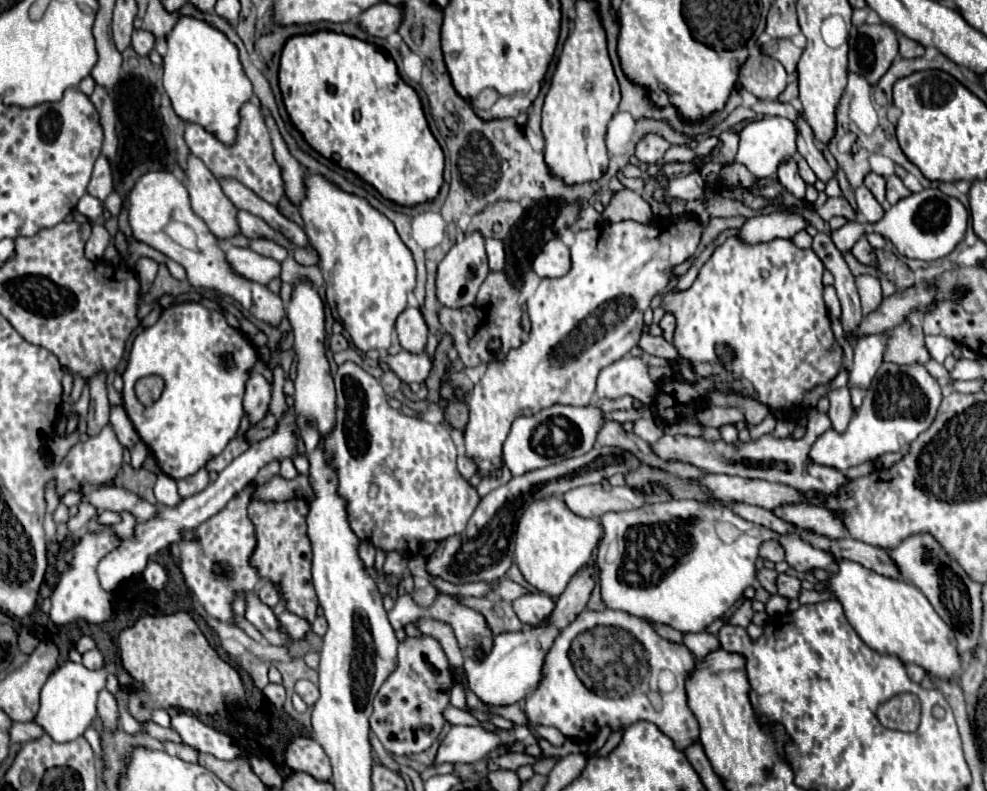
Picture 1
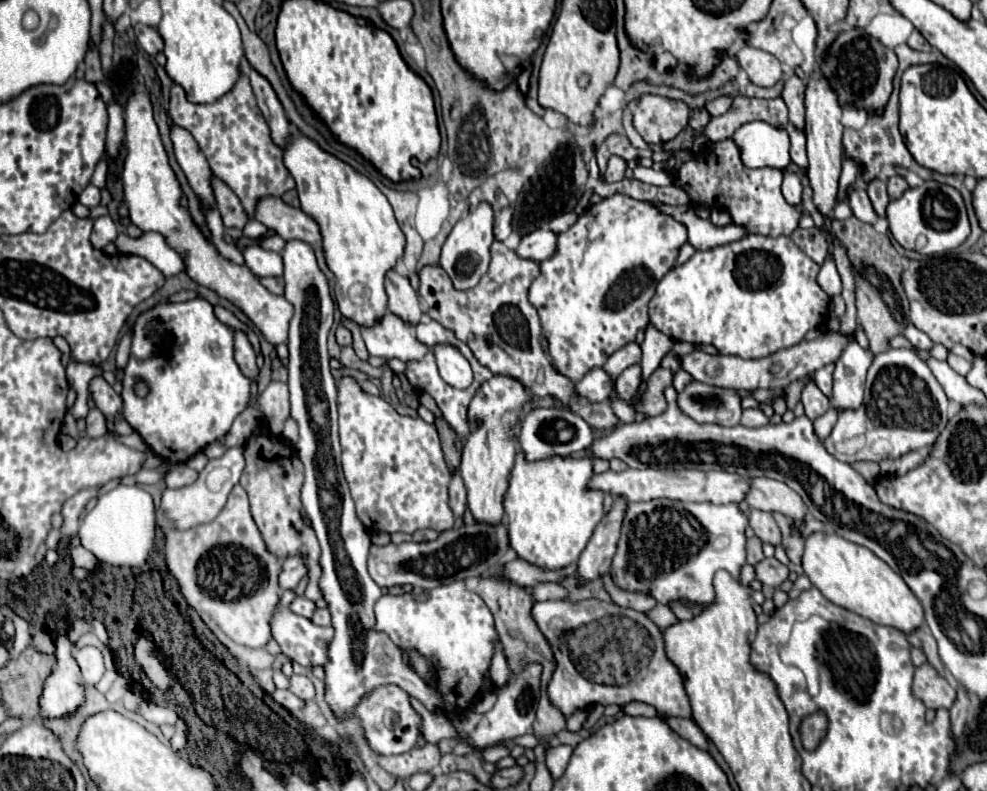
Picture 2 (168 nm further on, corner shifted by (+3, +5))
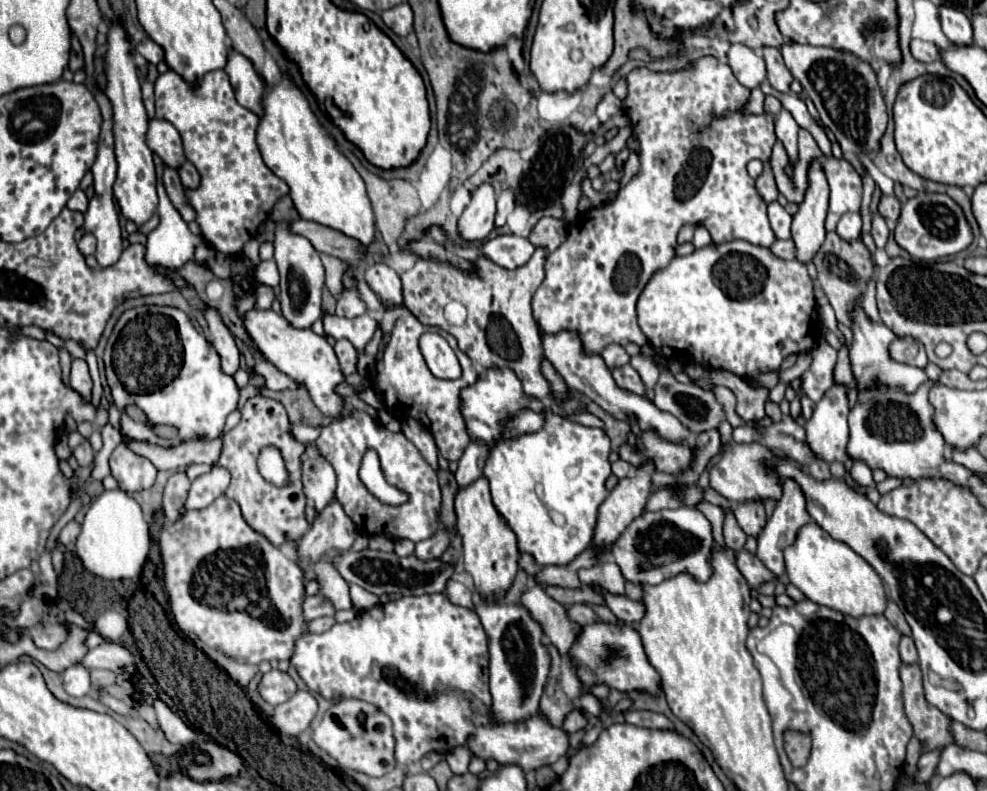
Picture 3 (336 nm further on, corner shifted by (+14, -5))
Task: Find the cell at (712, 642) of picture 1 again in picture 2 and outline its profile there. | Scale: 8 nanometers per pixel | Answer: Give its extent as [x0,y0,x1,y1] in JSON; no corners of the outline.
[647,605,679,631]

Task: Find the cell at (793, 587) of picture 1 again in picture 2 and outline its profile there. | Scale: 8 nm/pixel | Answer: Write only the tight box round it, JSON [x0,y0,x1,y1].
[755,557,789,587]

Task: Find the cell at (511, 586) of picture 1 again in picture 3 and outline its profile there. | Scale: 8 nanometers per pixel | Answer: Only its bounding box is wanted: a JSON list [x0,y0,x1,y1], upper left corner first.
[568,605,600,625]

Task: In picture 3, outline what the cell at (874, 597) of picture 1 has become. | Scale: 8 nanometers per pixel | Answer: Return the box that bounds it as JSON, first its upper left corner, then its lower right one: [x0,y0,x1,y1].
[784,521,886,617]

